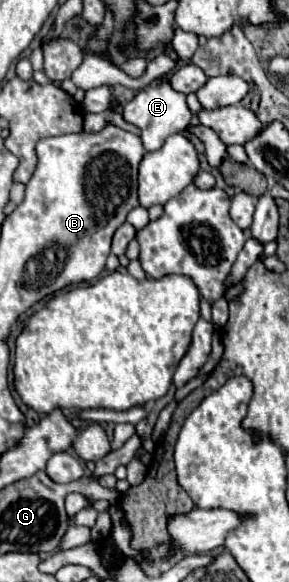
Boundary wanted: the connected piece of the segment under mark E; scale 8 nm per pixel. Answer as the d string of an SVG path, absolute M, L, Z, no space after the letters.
M169 83L161 87L145 87L141 89L125 107L123 107L123 119L135 127L141 129L141 141L147 151L157 151L163 147L165 139L173 133L181 133L189 127L191 111L185 103L183 93L175 93Z

